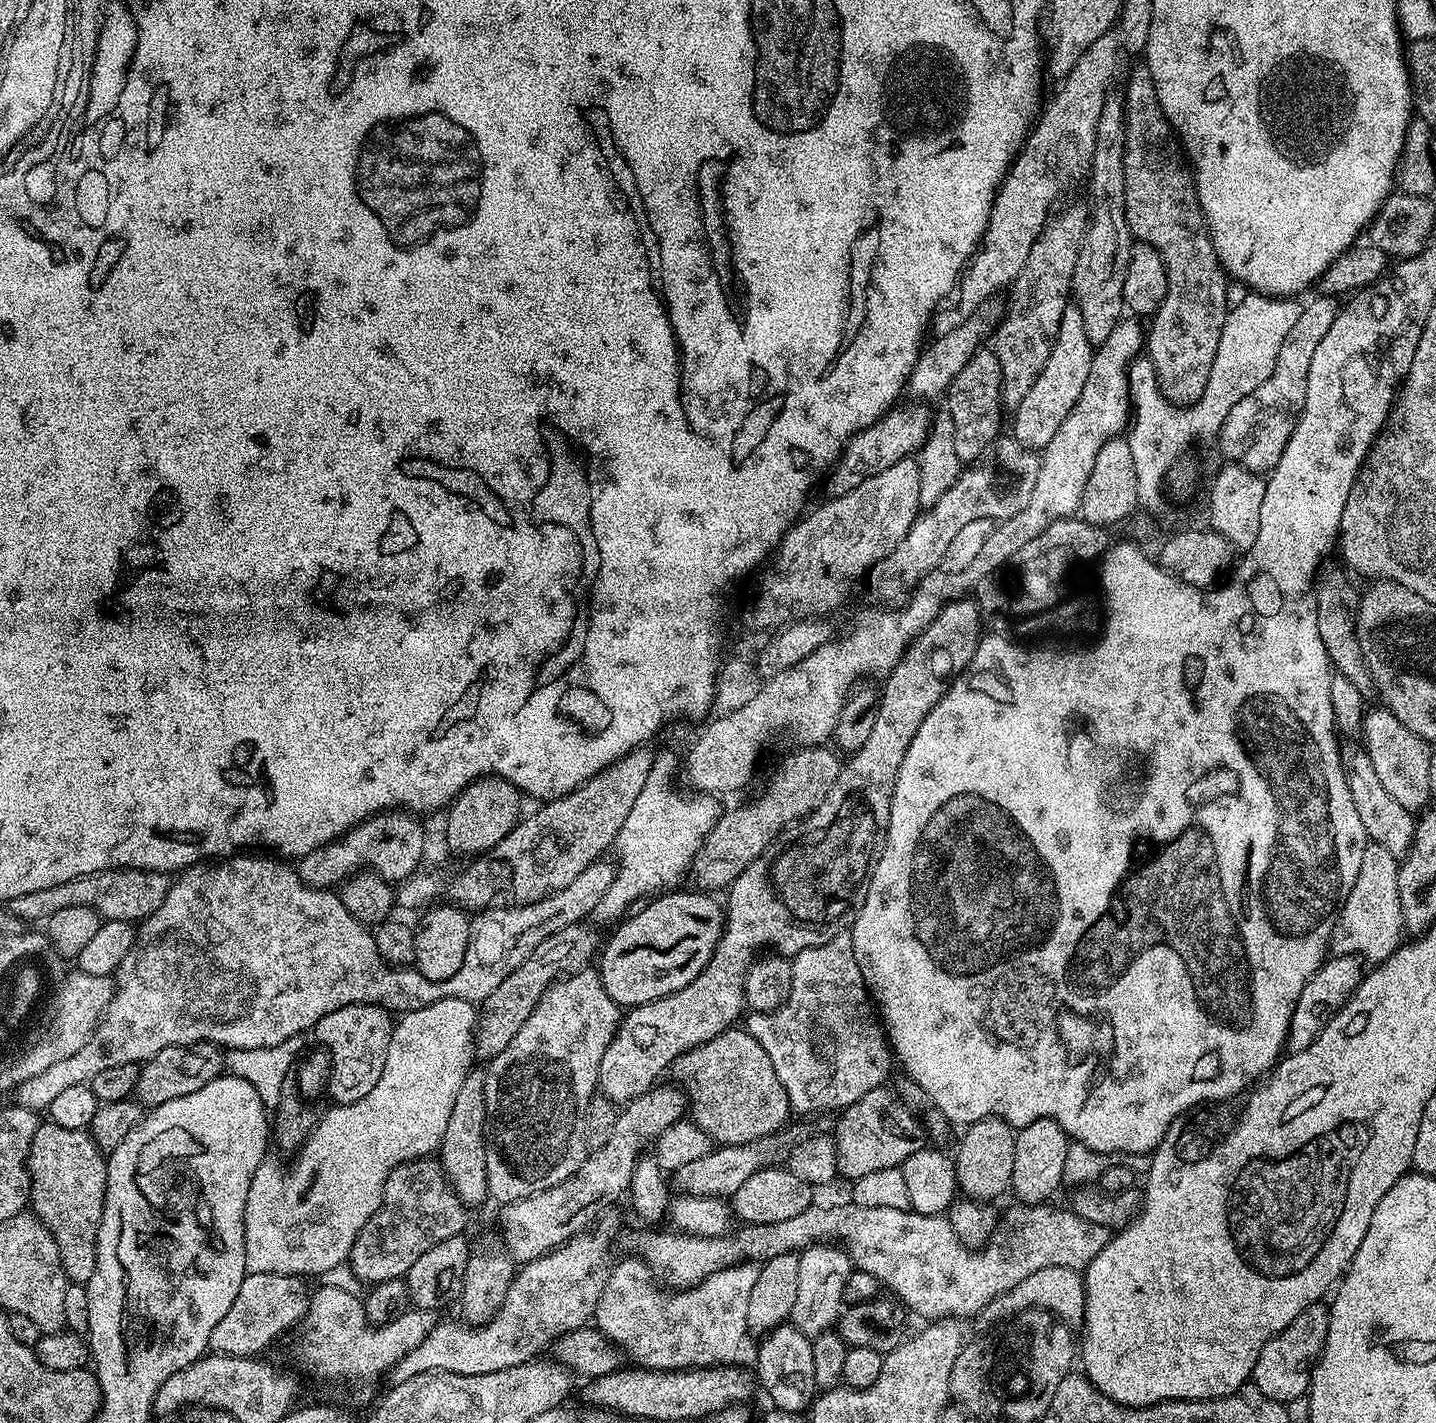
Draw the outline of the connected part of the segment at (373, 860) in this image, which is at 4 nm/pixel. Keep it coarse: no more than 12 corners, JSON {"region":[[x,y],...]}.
{"region":[[407,810],[377,812],[299,857],[309,888],[361,870],[389,882],[421,871],[424,828]]}

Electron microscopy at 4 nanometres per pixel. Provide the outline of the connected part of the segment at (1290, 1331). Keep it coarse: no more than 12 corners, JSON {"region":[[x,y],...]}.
{"region":[[1312,1304],[1258,1354],[1251,1383],[1287,1406],[1308,1391],[1328,1308]]}

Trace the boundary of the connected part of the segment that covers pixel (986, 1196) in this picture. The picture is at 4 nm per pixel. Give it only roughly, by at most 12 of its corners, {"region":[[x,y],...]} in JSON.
{"region":[[987,1116],[954,1152],[959,1191],[999,1201],[1012,1187],[1012,1125]]}

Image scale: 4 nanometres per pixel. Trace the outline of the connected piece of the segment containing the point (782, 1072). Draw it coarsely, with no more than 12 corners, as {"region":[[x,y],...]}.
{"region":[[851,931],[749,1011],[793,1109],[849,1108],[894,1056]]}

